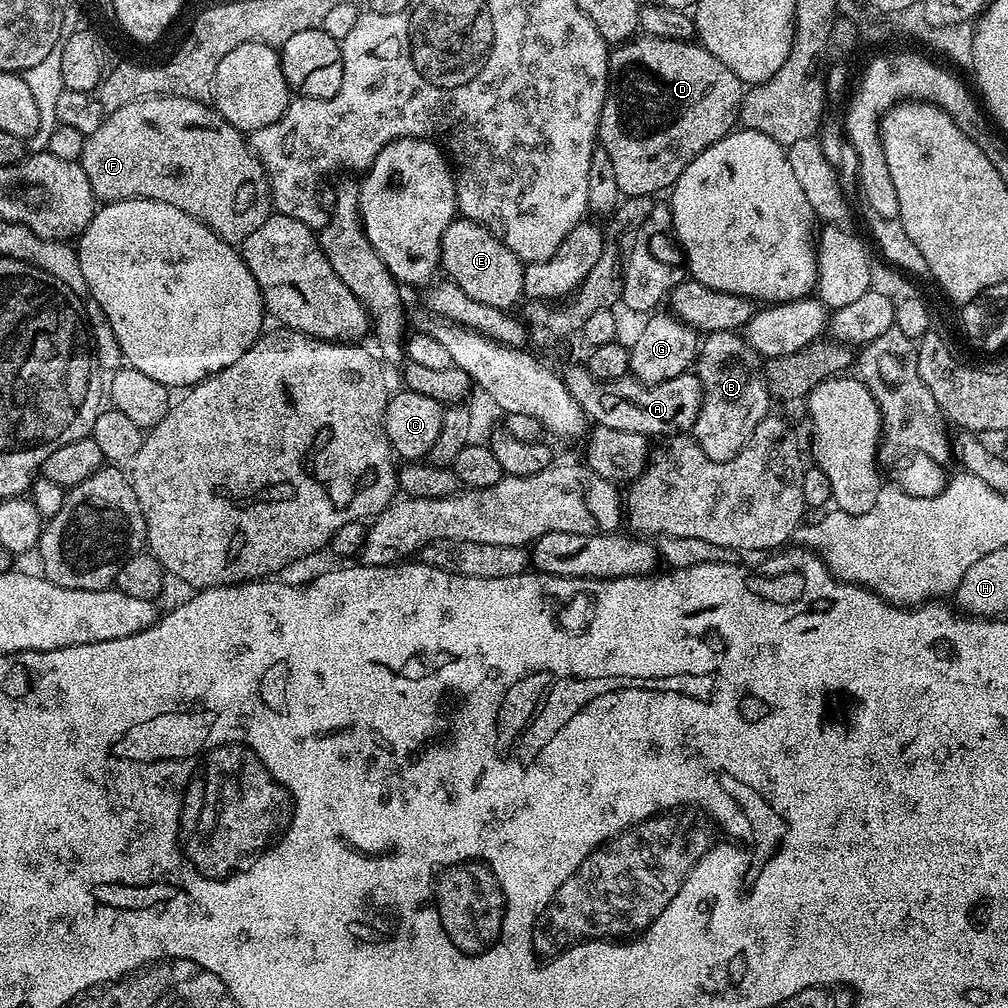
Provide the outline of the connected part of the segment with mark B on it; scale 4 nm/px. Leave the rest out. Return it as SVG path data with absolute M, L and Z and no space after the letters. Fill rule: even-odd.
M710 332L699 345L694 372L700 377L704 397L691 435L702 446L706 458L726 462L744 449L750 434L754 434L754 426L769 415L768 380L764 377L762 358L744 341L743 335Z

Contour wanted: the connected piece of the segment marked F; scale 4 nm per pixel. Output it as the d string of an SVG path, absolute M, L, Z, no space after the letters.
M147 96L145 100L135 100L118 110L107 113L102 126L98 126L98 130L94 130L94 134L90 134L83 144L84 149L81 150L80 156L78 155L78 163L82 166L82 170L86 170L86 178L90 178L92 193L95 194L97 201L157 200L166 202L170 206L178 206L178 210L186 210L190 218L202 222L210 230L214 230L214 234L218 234L225 242L233 246L243 245L244 240L250 238L250 234L254 234L254 230L258 230L258 226L262 226L262 222L266 222L268 216L273 215L272 191L268 185L268 175L265 174L259 158L252 151L251 143L246 139L245 133L230 126L230 122L226 122L226 118L222 118L222 114L217 112L211 103L177 96Z

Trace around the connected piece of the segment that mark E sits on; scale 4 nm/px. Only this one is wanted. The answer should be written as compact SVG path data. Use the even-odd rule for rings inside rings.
M457 218L446 226L446 234L442 234L442 246L440 247L440 268L447 279L453 280L474 302L486 302L486 306L503 308L505 310L515 309L515 304L521 303L524 296L524 264L502 241L494 238L490 230L486 230L478 222Z

